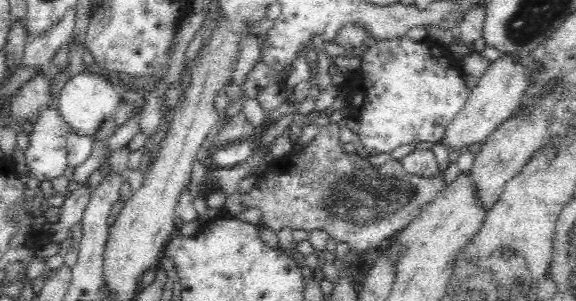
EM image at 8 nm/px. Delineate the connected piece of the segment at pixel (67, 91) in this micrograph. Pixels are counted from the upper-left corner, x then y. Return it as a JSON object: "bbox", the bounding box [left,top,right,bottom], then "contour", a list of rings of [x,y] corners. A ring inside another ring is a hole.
{"bbox":[55,71,120,137],"contour":[[[84,71],[75,75],[65,83],[64,87],[61,87],[61,93],[59,93],[59,98],[55,100],[55,105],[64,123],[70,127],[73,134],[81,137],[95,137],[101,131],[105,120],[113,115],[120,99],[111,83]]]}

